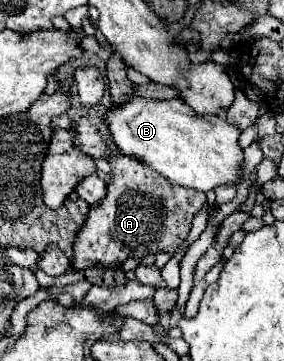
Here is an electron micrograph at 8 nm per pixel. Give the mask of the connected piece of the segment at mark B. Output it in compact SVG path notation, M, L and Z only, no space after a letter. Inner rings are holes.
M134 96L122 106L106 110L116 146L166 176L172 184L210 192L220 184L236 184L242 178L244 150L238 144L240 128L216 114L196 114L184 100L150 100Z

